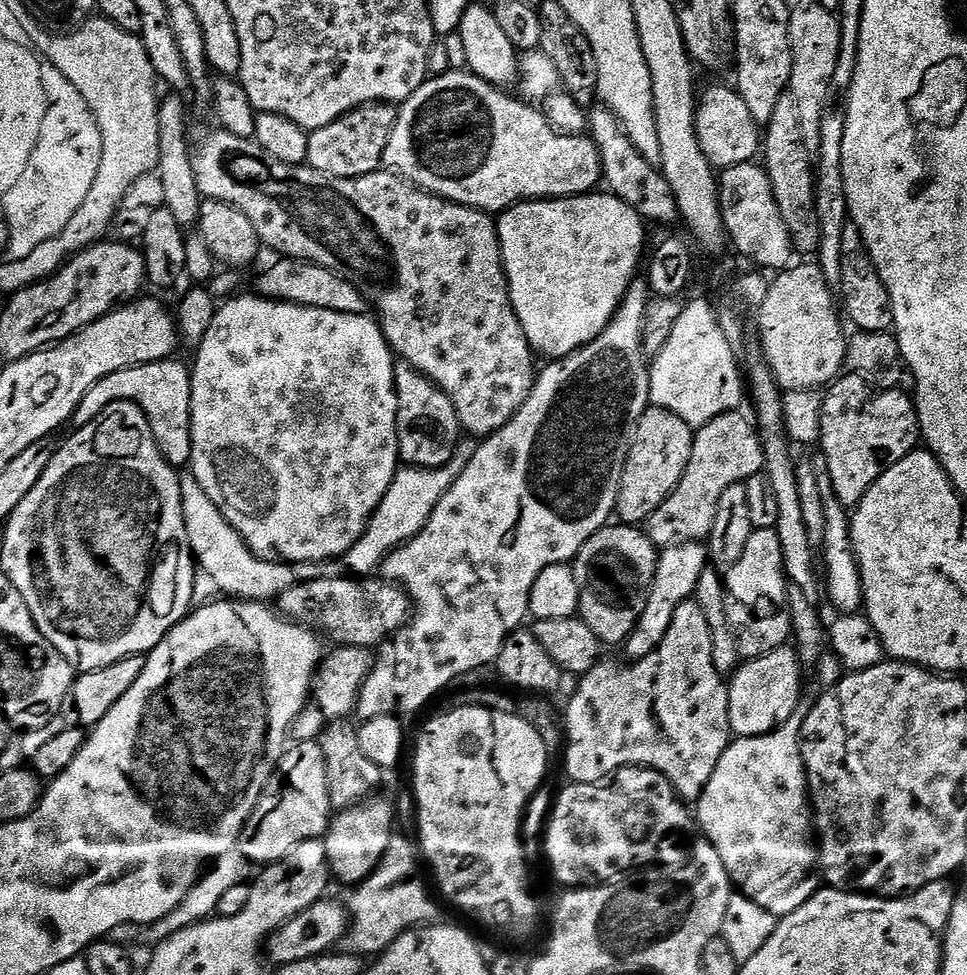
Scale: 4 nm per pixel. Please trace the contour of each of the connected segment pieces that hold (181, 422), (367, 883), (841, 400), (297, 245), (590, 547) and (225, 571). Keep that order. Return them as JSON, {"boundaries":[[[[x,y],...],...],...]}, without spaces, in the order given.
{"boundaries":[[[[169,358],[153,364],[135,364],[133,368],[112,372],[99,380],[88,392],[86,404],[93,410],[99,410],[115,400],[128,400],[144,411],[156,445],[173,468],[183,469],[191,461],[192,374],[187,363],[179,364],[176,358]]],[[[394,834],[386,854],[379,866],[361,884],[355,885],[346,907],[351,926],[349,932],[338,945],[339,951],[358,955],[362,958],[377,956],[389,947],[406,929],[435,923],[438,919],[438,908],[430,898],[423,882],[418,876],[418,852],[412,843],[400,834]]],[[[846,376],[841,377],[835,381],[832,387],[827,389],[825,396],[823,397],[822,412],[821,412],[821,443],[826,444],[826,456],[828,458],[828,468],[826,468],[827,475],[832,477],[832,485],[836,491],[837,498],[845,504],[845,506],[855,506],[860,503],[860,499],[866,494],[866,490],[870,490],[872,483],[878,479],[886,469],[890,466],[894,466],[898,462],[902,462],[902,458],[906,458],[912,451],[921,443],[922,437],[920,434],[920,420],[916,417],[916,406],[911,395],[903,396],[900,392],[888,392],[881,400],[872,400],[864,409],[861,410],[857,416],[854,416],[850,411],[850,382],[846,379]]],[[[223,130],[217,133],[217,136],[210,137],[200,149],[195,149],[192,157],[196,185],[201,197],[221,200],[224,204],[233,204],[238,210],[242,210],[242,214],[246,214],[246,218],[254,222],[254,230],[258,230],[258,238],[265,249],[273,248],[274,251],[280,252],[276,254],[289,260],[309,260],[311,264],[328,268],[331,272],[337,272],[342,279],[350,281],[364,295],[365,301],[371,307],[372,304],[376,307],[375,319],[380,329],[384,331],[384,337],[387,338],[393,353],[402,358],[403,363],[411,364],[424,376],[430,377],[448,395],[450,402],[454,402],[454,410],[460,419],[460,427],[467,435],[469,432],[472,436],[487,438],[502,426],[506,426],[506,422],[524,405],[525,398],[532,391],[538,368],[532,365],[534,349],[528,343],[512,300],[508,297],[508,275],[504,273],[504,255],[500,249],[500,236],[496,232],[496,220],[489,213],[480,211],[479,208],[467,208],[466,205],[456,204],[452,200],[444,199],[443,196],[435,196],[433,192],[419,188],[411,180],[406,180],[391,170],[336,180],[304,164],[278,162],[278,158],[266,154],[266,150],[262,150],[262,146],[257,144],[255,139],[235,136]]],[[[613,523],[597,530],[584,543],[574,561],[580,591],[578,615],[605,645],[623,645],[636,629],[638,618],[642,618],[642,610],[646,610],[656,573],[657,545],[648,537],[647,531],[640,529],[639,532],[636,529],[639,527],[623,523]]],[[[191,470],[180,477],[180,492],[183,494],[186,534],[196,562],[193,601],[203,606],[217,598],[235,598],[240,602],[268,602],[304,580],[314,580],[321,575],[319,563],[286,564],[275,560],[261,560],[248,548],[248,543],[234,530],[222,510],[210,502],[206,490],[198,486]]]]}

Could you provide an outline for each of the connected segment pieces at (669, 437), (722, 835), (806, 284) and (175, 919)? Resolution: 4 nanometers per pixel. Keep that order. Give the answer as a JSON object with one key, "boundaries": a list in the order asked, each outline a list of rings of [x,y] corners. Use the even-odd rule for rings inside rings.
{"boundaries":[[[[648,407],[642,414],[640,423],[643,426],[637,428],[636,439],[632,441],[626,452],[626,463],[622,468],[623,480],[618,497],[619,507],[622,512],[624,508],[625,514],[629,516],[625,517],[632,522],[647,521],[655,512],[657,503],[665,500],[676,489],[692,457],[694,435],[691,424],[682,422],[678,414],[665,408]]],[[[797,710],[785,724],[775,728],[773,732],[767,732],[761,736],[741,736],[733,739],[728,745],[728,749],[722,754],[722,758],[718,762],[718,766],[714,770],[714,774],[710,778],[710,782],[706,786],[706,790],[700,796],[698,801],[698,828],[701,833],[705,832],[707,843],[712,844],[718,850],[718,854],[722,854],[722,862],[728,871],[728,877],[732,879],[733,885],[743,895],[748,896],[754,902],[758,902],[758,906],[762,906],[762,910],[770,910],[770,914],[776,917],[789,916],[794,910],[798,910],[798,906],[802,906],[810,897],[818,891],[818,880],[812,877],[812,868],[818,864],[818,844],[814,839],[814,813],[810,803],[810,793],[808,790],[808,775],[804,772],[804,759],[800,753],[800,728],[804,725],[805,713]]],[[[819,263],[798,264],[777,271],[773,275],[776,277],[771,277],[768,293],[765,294],[763,300],[759,301],[760,344],[764,347],[763,359],[781,389],[787,391],[820,390],[831,385],[841,375],[840,368],[845,367],[844,359],[848,350],[848,341],[846,331],[844,332],[843,326],[840,325],[841,313],[838,311],[837,301],[836,304],[832,301],[833,289],[828,279],[822,274]]],[[[232,849],[226,854],[213,861],[208,871],[197,881],[196,886],[192,887],[186,898],[174,911],[166,914],[166,917],[159,919],[158,922],[150,924],[122,923],[108,930],[105,939],[114,945],[122,945],[126,949],[133,949],[134,946],[151,950],[162,943],[171,934],[178,930],[188,928],[192,924],[200,923],[201,920],[209,919],[218,906],[218,901],[230,890],[231,886],[245,883],[249,879],[249,872],[252,870],[251,861],[241,854],[239,849]],[[211,869],[211,870],[210,870]]]]}

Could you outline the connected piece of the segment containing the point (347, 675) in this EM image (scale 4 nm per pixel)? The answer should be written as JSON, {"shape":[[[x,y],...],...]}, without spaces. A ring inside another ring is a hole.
{"shape":[[[336,646],[332,653],[325,655],[316,669],[316,678],[310,693],[310,699],[305,704],[302,714],[294,725],[294,732],[300,740],[316,740],[324,725],[329,720],[343,720],[351,717],[356,711],[356,703],[360,697],[360,687],[372,672],[374,652],[371,648],[362,646]]]}

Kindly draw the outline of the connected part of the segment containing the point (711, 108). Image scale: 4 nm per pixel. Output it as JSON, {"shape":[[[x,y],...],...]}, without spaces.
{"shape":[[[732,86],[716,88],[705,100],[703,97],[696,113],[696,131],[696,137],[706,158],[717,170],[755,161],[762,148],[761,129],[750,110],[746,110],[746,102],[739,91]]]}

